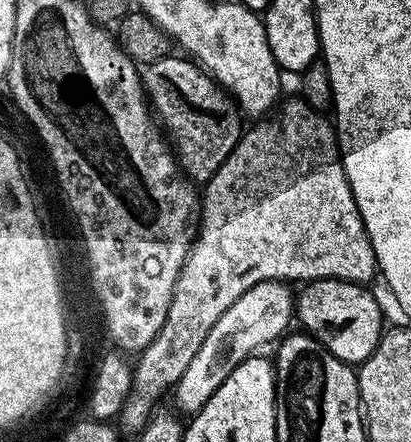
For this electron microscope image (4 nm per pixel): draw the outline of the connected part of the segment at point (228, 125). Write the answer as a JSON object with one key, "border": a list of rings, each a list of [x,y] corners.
{"border":[[[160,57],[143,66],[142,80],[158,114],[159,124],[166,130],[178,154],[180,168],[193,182],[206,183],[239,143],[242,114],[223,85],[205,73],[195,61],[180,57]]]}

